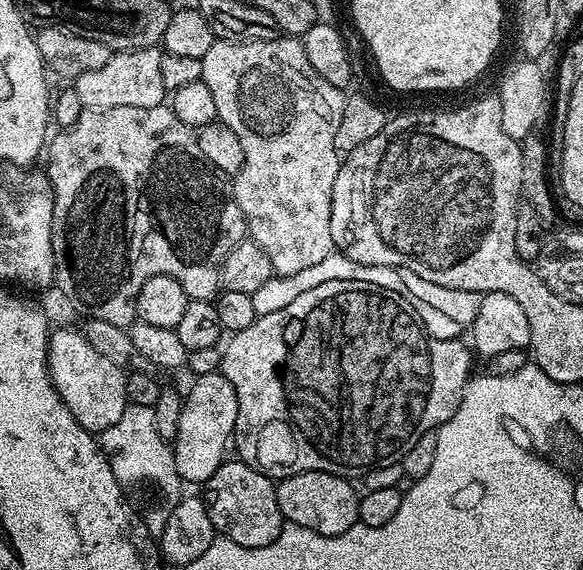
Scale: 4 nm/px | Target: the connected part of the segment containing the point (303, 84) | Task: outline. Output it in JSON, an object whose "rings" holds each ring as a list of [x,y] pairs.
{"rings":[[[280,37],[275,40],[274,46],[276,46],[276,55],[280,58],[280,63],[248,63],[247,57],[244,56],[243,49],[239,47],[241,44],[236,41],[228,42],[232,43],[223,43],[223,41],[213,43],[210,53],[204,55],[203,61],[205,64],[202,79],[203,82],[207,83],[208,86],[213,89],[228,87],[228,92],[226,92],[225,95],[221,94],[219,96],[218,107],[219,110],[223,112],[223,122],[227,123],[229,127],[238,129],[240,134],[242,151],[245,154],[244,167],[234,176],[234,182],[231,184],[230,190],[234,201],[238,201],[238,209],[242,209],[242,213],[244,214],[247,234],[262,249],[266,249],[266,257],[270,257],[270,265],[272,266],[273,272],[275,272],[277,276],[299,273],[302,269],[307,269],[310,265],[317,264],[318,261],[321,261],[327,254],[334,251],[331,237],[331,190],[334,189],[334,179],[338,176],[339,167],[342,162],[341,156],[338,154],[336,146],[334,145],[334,133],[338,131],[338,125],[342,121],[346,95],[341,88],[330,85],[325,79],[318,77],[318,73],[314,73],[310,61],[306,61],[304,45],[299,38]]]}

